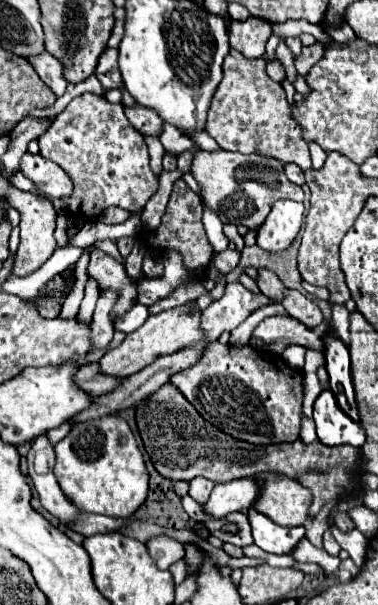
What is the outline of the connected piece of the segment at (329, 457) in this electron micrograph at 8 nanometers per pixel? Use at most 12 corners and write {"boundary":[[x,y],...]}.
{"boundary":[[173,386],[135,406],[155,470],[301,474],[311,518],[359,486],[353,446],[237,442]]}

